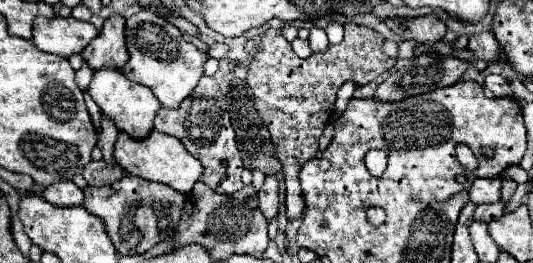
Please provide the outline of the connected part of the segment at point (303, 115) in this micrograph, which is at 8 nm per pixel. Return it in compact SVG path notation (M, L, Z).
M346 24L344 40L340 44L328 46L324 52L316 52L310 58L300 60L280 30L270 28L262 36L256 54L248 64L248 86L256 96L256 110L268 126L272 142L276 144L276 156L284 166L288 220L296 220L304 212L304 196L300 190L298 172L304 162L314 158L318 152L318 136L334 112L338 88L346 80L364 86L394 66L394 58L388 58L382 52L382 42L384 36L372 28Z

